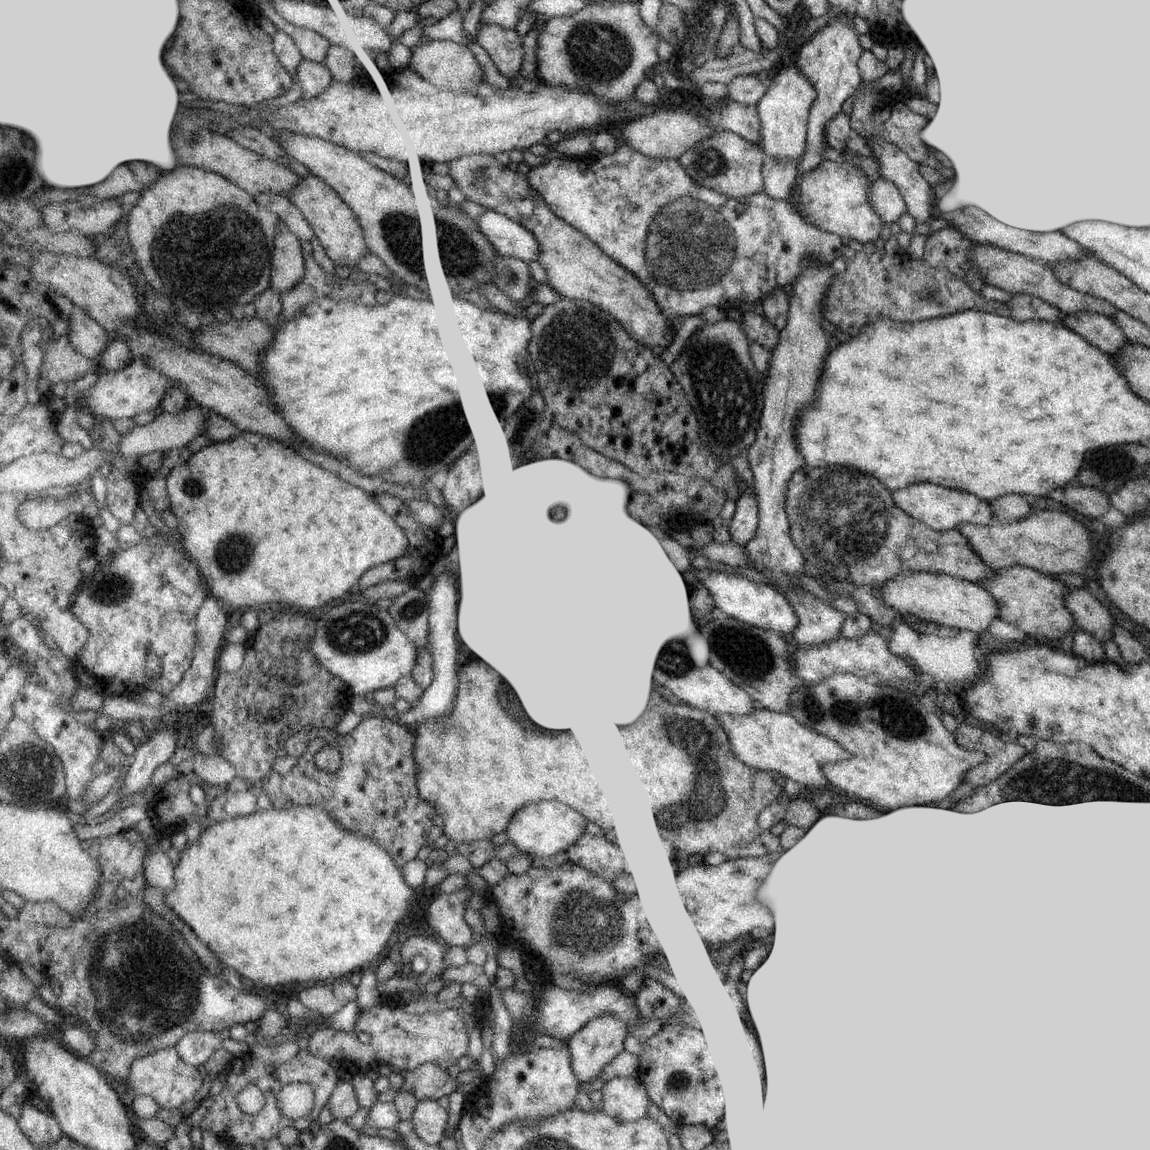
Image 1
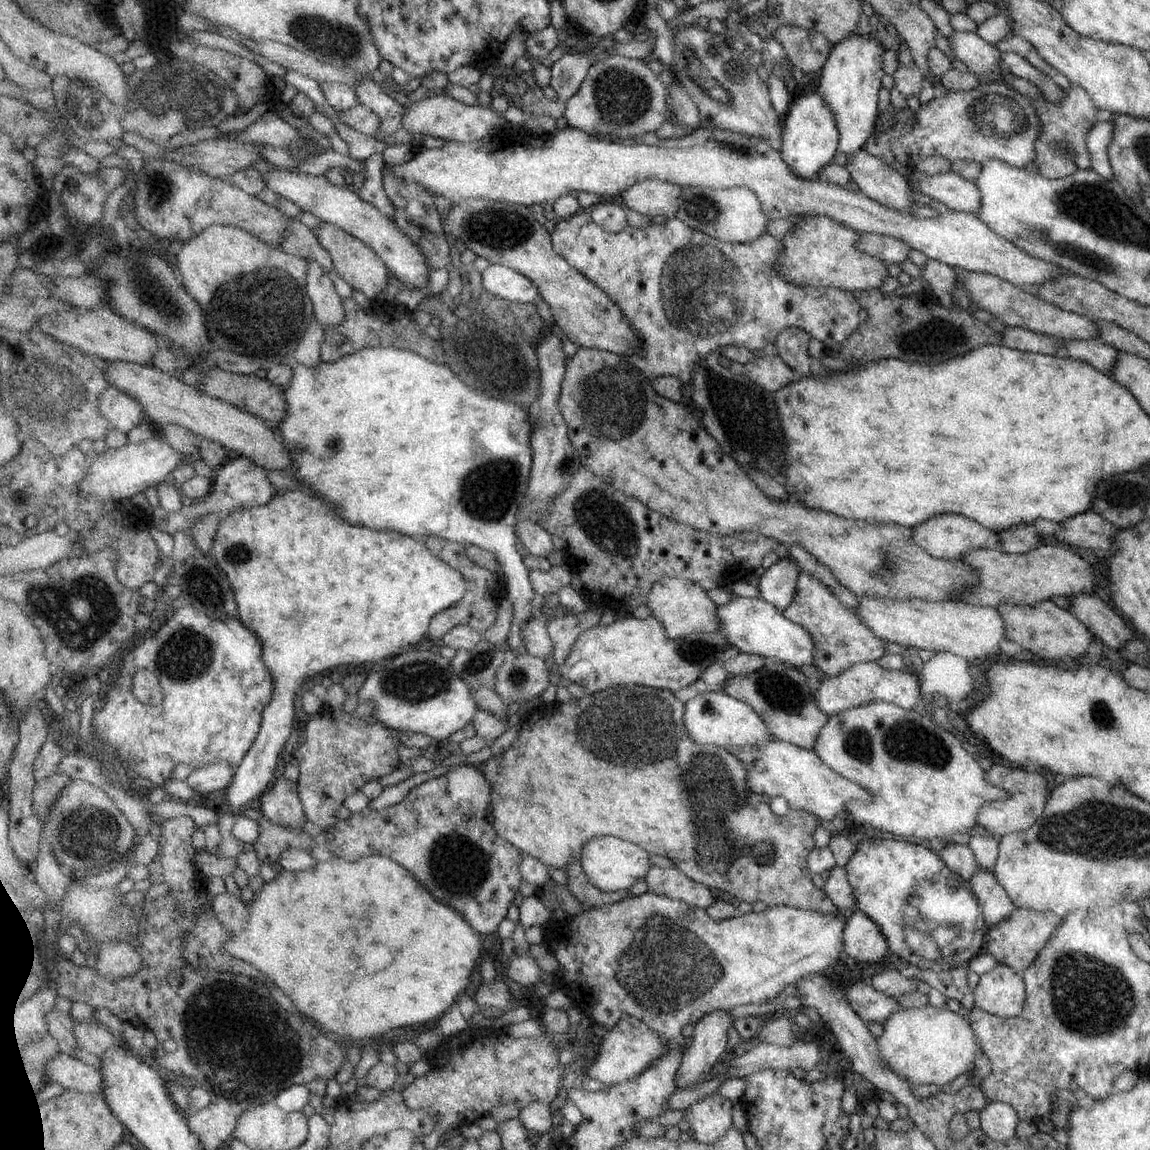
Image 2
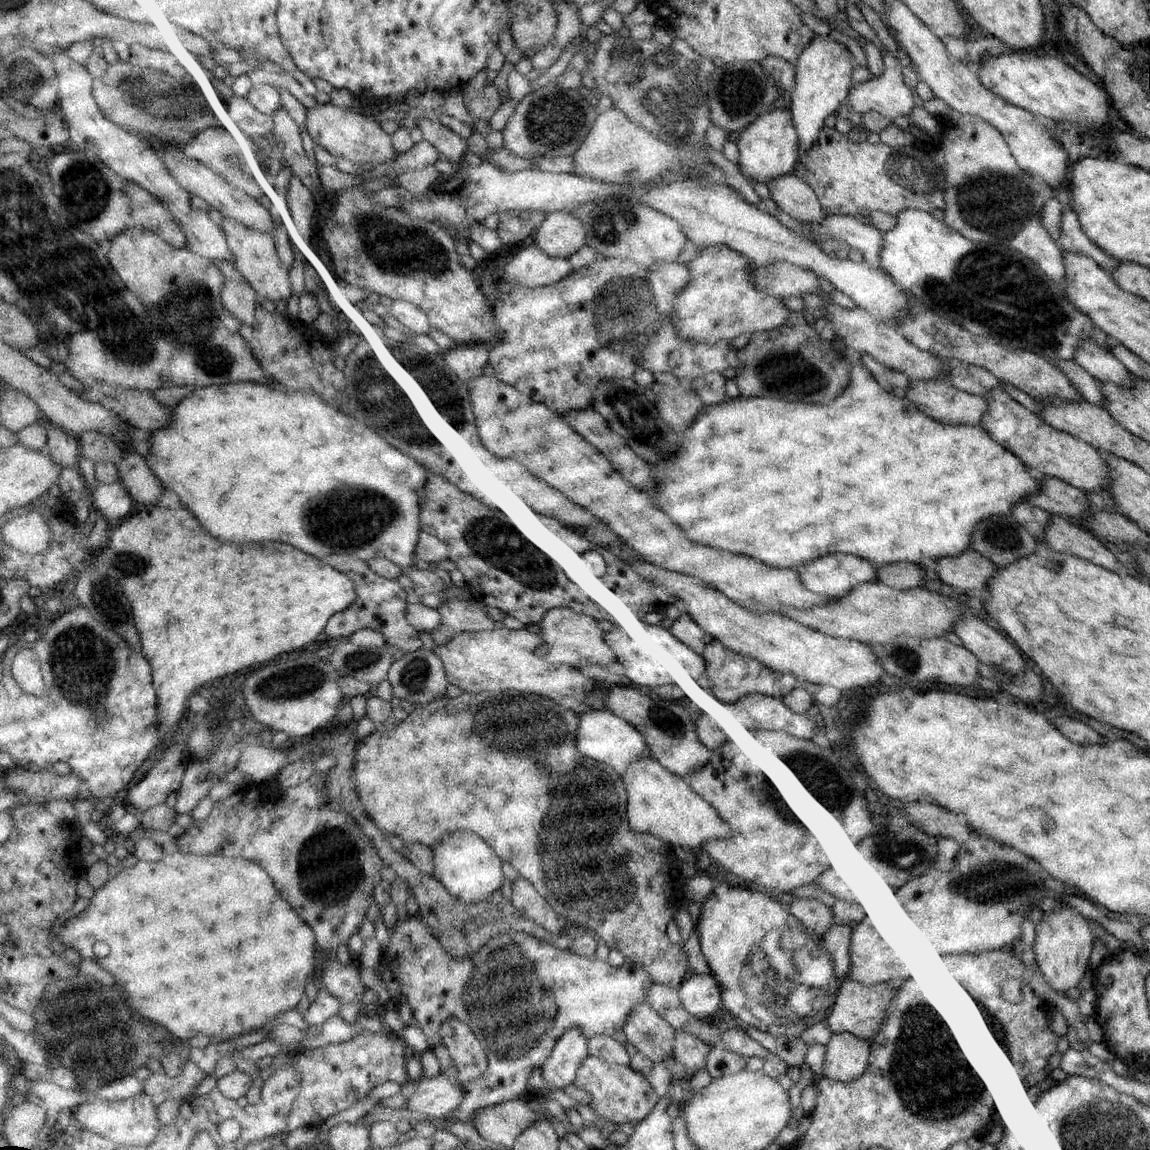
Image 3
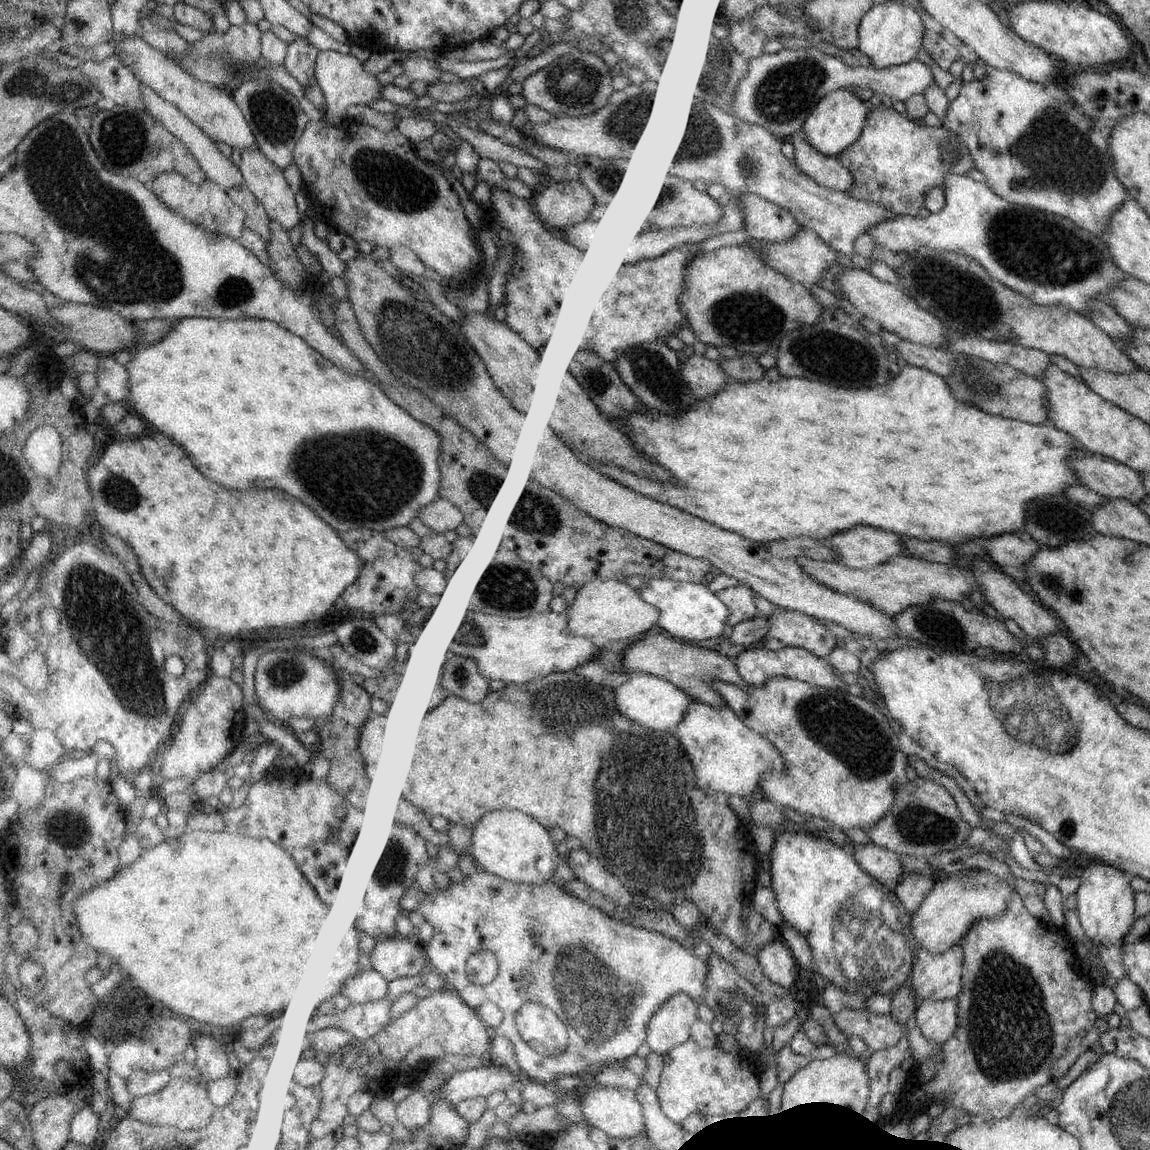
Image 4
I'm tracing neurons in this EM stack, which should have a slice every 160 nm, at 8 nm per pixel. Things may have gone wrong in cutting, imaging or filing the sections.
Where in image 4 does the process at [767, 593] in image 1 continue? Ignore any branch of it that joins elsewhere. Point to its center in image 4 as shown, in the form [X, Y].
[694, 614]

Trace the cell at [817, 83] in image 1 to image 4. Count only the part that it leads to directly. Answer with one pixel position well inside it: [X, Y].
[892, 34]

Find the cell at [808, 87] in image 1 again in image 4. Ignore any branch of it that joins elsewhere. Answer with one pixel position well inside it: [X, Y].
[839, 118]

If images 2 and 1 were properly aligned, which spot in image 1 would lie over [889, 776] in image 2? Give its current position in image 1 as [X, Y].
[843, 731]

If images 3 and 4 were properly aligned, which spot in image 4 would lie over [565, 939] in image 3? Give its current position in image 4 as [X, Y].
[648, 920]

